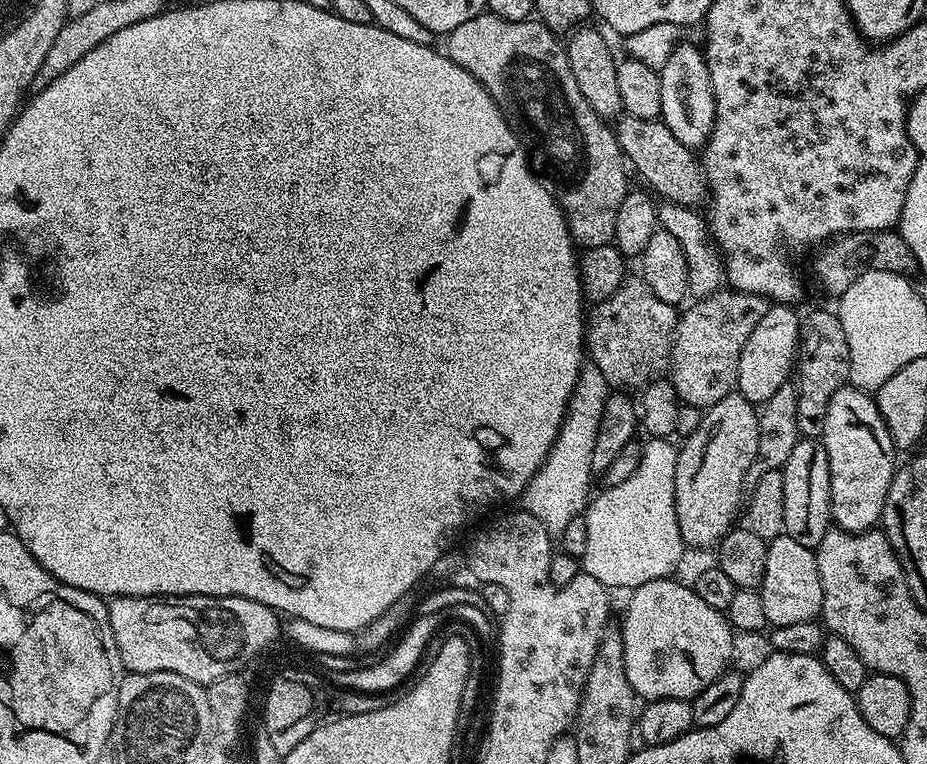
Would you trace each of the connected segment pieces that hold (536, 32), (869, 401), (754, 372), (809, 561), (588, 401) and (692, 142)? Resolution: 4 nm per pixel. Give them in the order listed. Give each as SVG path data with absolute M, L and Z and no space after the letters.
M485 10L479 16L470 18L470 22L462 22L462 26L447 33L446 40L446 54L449 58L462 66L462 70L472 74L478 82L482 82L490 98L494 98L494 102L508 119L513 132L536 147L530 152L531 167L550 185L564 212L573 245L587 250L612 244L618 206L622 206L622 198L626 198L630 191L626 157L620 151L615 131L604 118L594 112L578 90L565 45L556 41L559 40L557 33L536 18L507 20Z
M853 386L839 388L826 408L822 443L830 466L831 523L844 532L867 532L879 525L892 475L898 467L898 449L875 399Z
M772 304L766 314L754 326L750 338L746 338L746 346L742 346L742 354L738 358L738 374L736 375L736 388L739 395L745 396L751 404L762 406L778 391L778 386L789 383L794 372L794 365L800 346L801 313L796 313L795 307L786 304Z
M786 535L767 541L767 546L766 574L758 591L769 625L790 626L794 622L816 620L822 606L822 578L818 574L815 551Z
M591 362L585 363L580 370L580 376L576 379L572 396L568 400L568 413L564 415L564 425L560 427L558 438L552 444L552 449L544 459L543 466L537 470L534 478L530 478L530 482L524 487L522 493L523 511L528 512L534 518L538 518L538 522L542 522L542 526L546 526L546 530L550 534L564 532L566 526L570 526L570 522L574 522L574 518L581 515L590 503L588 487L591 486L592 479L594 479L592 471L594 442L598 442L598 430L602 426L602 414L609 395L610 385L606 382L602 370L598 370L596 365Z
M677 43L670 58L666 58L666 66L662 66L658 71L662 82L660 119L664 121L670 134L678 138L678 142L693 150L703 149L716 124L716 103L703 51L697 45L695 48L692 44Z

